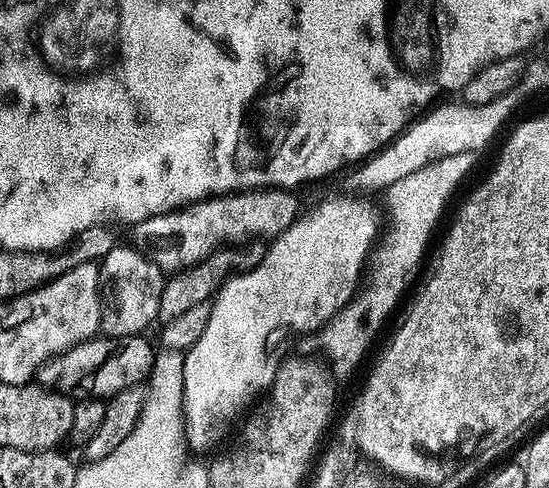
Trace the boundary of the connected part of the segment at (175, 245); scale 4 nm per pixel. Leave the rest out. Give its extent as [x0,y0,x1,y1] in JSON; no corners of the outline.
[134,189,300,273]

